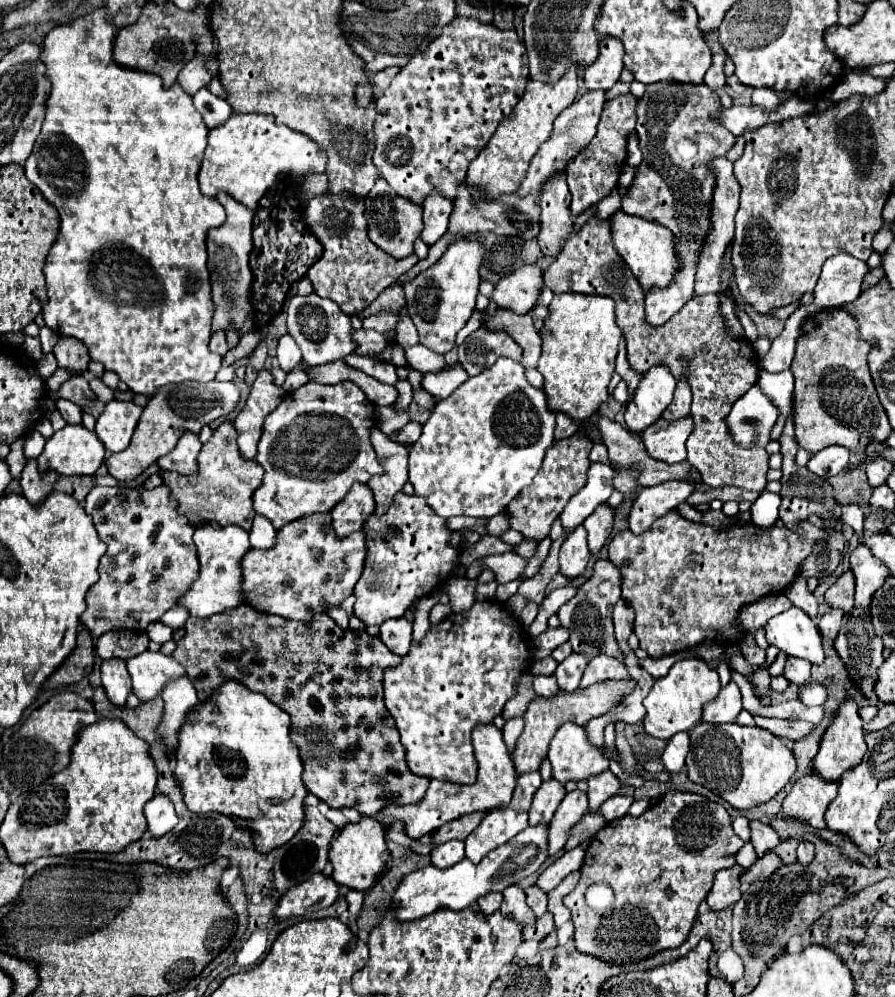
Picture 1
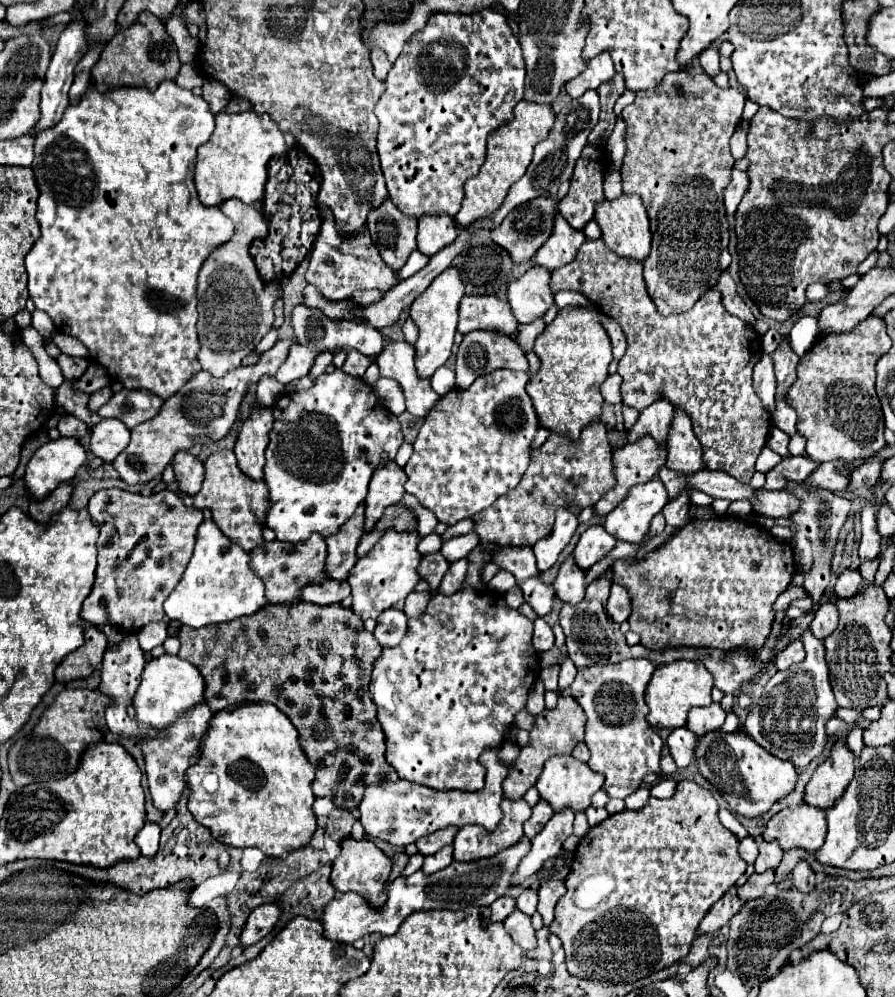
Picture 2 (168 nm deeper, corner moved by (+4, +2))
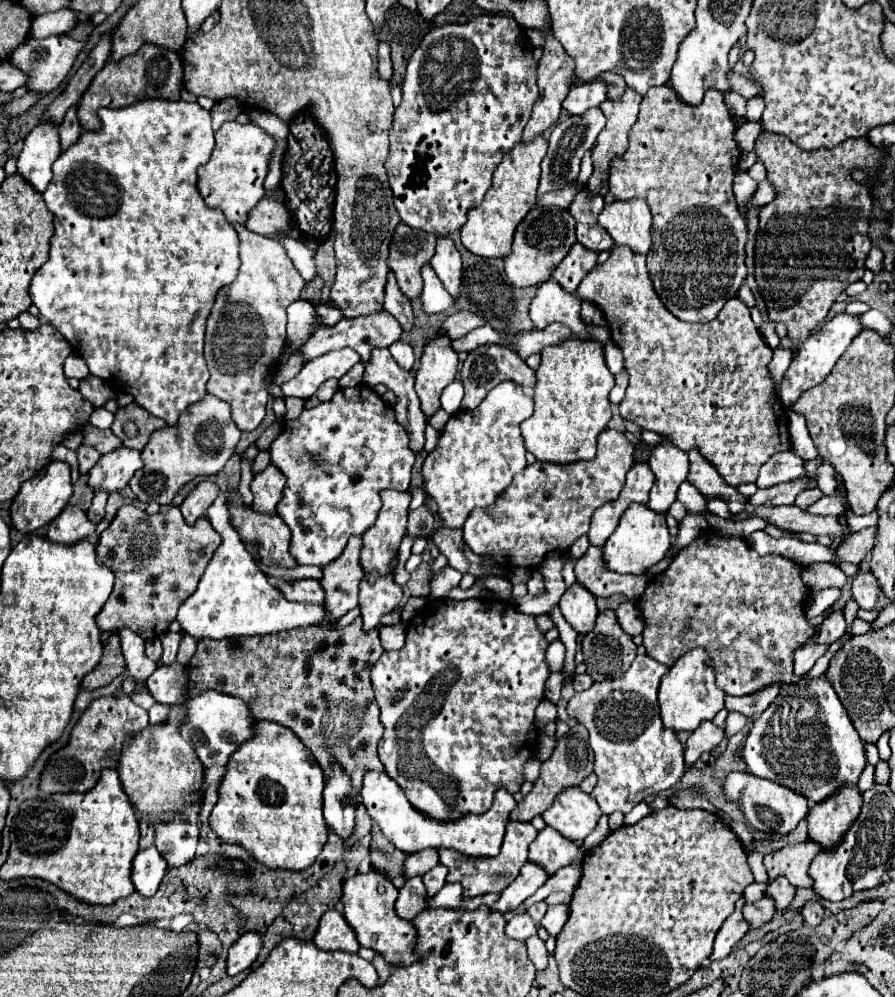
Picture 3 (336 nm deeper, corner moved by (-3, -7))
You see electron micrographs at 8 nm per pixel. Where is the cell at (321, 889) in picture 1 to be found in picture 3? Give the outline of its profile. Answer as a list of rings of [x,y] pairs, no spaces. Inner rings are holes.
[[[251,930],[251,932],[243,934],[229,948],[229,954],[227,954],[227,974],[235,976],[235,974],[251,968],[251,964],[259,956],[261,948],[263,948],[263,936],[261,936],[259,930]]]

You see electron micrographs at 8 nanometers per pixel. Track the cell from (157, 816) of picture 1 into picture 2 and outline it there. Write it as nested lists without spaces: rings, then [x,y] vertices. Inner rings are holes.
[[[146,823],[138,835],[136,835],[136,845],[140,847],[140,855],[146,859],[152,859],[158,853],[158,841],[160,841],[160,827],[156,823]]]

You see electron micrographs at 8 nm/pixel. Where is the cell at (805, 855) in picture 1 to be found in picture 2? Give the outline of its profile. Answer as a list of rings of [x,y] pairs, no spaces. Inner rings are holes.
[[[800,861],[792,871],[792,883],[802,893],[810,893],[816,889],[816,875],[810,871],[806,861]]]

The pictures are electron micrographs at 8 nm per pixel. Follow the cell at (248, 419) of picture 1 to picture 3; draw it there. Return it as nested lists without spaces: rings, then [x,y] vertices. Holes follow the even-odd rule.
[[[269,464],[265,470],[257,472],[251,482],[255,510],[273,514],[283,488],[285,488],[285,476],[281,474],[279,468],[275,468],[275,464]]]

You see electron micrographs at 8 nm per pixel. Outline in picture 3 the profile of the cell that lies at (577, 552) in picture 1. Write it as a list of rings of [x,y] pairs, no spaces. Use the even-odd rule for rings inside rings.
[[[579,582],[571,584],[565,590],[565,594],[561,596],[559,608],[561,608],[561,614],[565,616],[565,620],[573,626],[573,630],[577,634],[587,634],[593,628],[595,618],[599,614],[595,596],[591,596],[587,592],[587,588],[583,588]]]

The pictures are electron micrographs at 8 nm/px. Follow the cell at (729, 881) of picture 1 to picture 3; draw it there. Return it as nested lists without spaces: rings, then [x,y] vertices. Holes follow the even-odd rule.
[[[741,898],[737,904],[735,904],[735,910],[733,914],[723,922],[723,926],[719,928],[717,936],[715,936],[715,946],[713,946],[713,954],[711,954],[711,960],[719,960],[719,958],[725,958],[731,948],[745,936],[745,932],[749,930],[747,928],[747,922],[743,920],[741,916],[741,908],[743,908],[745,900]]]

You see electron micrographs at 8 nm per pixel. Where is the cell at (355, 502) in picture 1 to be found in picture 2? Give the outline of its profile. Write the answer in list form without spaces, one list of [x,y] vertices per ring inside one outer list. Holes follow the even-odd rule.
[[[364,505],[356,509],[356,515],[340,527],[332,539],[326,539],[328,545],[328,557],[326,557],[326,573],[334,581],[346,581],[348,571],[354,567],[358,555],[356,547],[360,543],[360,537],[364,535]]]

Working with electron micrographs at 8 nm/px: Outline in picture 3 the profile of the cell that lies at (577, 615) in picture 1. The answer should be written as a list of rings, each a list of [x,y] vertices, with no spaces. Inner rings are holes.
[[[607,608],[603,610],[597,620],[595,620],[595,626],[591,632],[587,632],[581,640],[581,652],[583,652],[583,662],[587,666],[587,674],[593,676],[595,682],[603,682],[603,680],[613,680],[613,678],[619,678],[623,676],[623,672],[627,672],[627,668],[633,664],[635,660],[635,642],[633,642],[633,636],[629,636],[619,620],[617,620],[617,614],[615,610]]]

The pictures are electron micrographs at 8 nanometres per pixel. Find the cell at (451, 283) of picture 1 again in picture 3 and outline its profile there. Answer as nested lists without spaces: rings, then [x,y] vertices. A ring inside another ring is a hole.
[[[439,332],[433,334],[423,346],[421,366],[415,376],[415,392],[421,400],[421,410],[425,416],[431,416],[439,410],[439,396],[447,384],[455,380],[459,358],[451,348],[451,338]]]

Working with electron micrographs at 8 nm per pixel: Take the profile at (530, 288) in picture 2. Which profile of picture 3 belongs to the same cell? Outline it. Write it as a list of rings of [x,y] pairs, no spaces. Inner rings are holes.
[[[547,280],[547,282],[539,284],[537,294],[535,294],[535,298],[531,300],[529,318],[533,320],[533,324],[535,324],[537,330],[543,330],[545,326],[549,326],[549,324],[553,324],[553,322],[561,322],[561,324],[569,326],[573,334],[581,338],[581,340],[595,340],[593,336],[587,338],[587,334],[589,333],[585,326],[583,326],[583,322],[581,322],[581,314],[579,314],[579,312],[581,312],[581,300],[575,298],[573,294],[569,294],[567,290],[563,290],[555,280]]]

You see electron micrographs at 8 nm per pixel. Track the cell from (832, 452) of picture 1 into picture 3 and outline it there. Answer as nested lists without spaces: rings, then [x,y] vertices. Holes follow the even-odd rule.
[[[793,480],[791,484],[777,484],[775,488],[765,488],[765,490],[757,490],[751,496],[751,504],[759,506],[781,506],[781,504],[793,504],[795,496],[799,492],[803,492],[807,488],[811,480]]]

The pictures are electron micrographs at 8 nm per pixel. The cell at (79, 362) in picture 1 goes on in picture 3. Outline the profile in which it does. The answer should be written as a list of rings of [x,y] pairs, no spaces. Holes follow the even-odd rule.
[[[87,376],[87,378],[83,378],[83,380],[79,380],[79,388],[77,388],[79,392],[81,392],[81,396],[85,398],[85,400],[89,400],[95,408],[99,408],[99,406],[103,406],[111,396],[113,396],[113,390],[109,388],[109,384],[105,382],[105,380],[99,380],[97,376]]]

